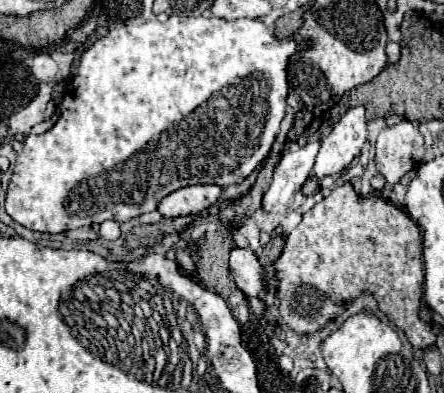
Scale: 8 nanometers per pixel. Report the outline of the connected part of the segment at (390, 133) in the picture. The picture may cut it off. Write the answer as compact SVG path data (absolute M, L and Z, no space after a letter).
M402 120L396 126L384 128L376 140L376 170L388 184L396 184L408 170L418 166L424 156L424 140L418 124Z

